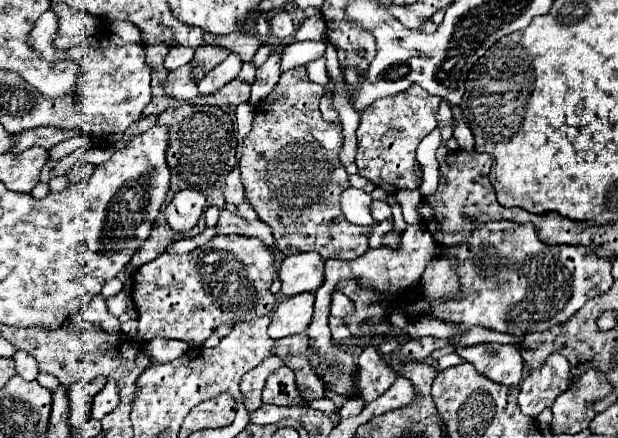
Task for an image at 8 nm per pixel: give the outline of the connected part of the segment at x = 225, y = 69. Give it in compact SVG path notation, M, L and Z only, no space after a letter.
M230 52L230 56L220 62L218 66L214 66L200 82L198 82L198 88L200 88L200 94L212 94L216 90L220 90L224 84L228 84L230 80L234 80L238 76L242 68L242 58L236 54L236 52Z

